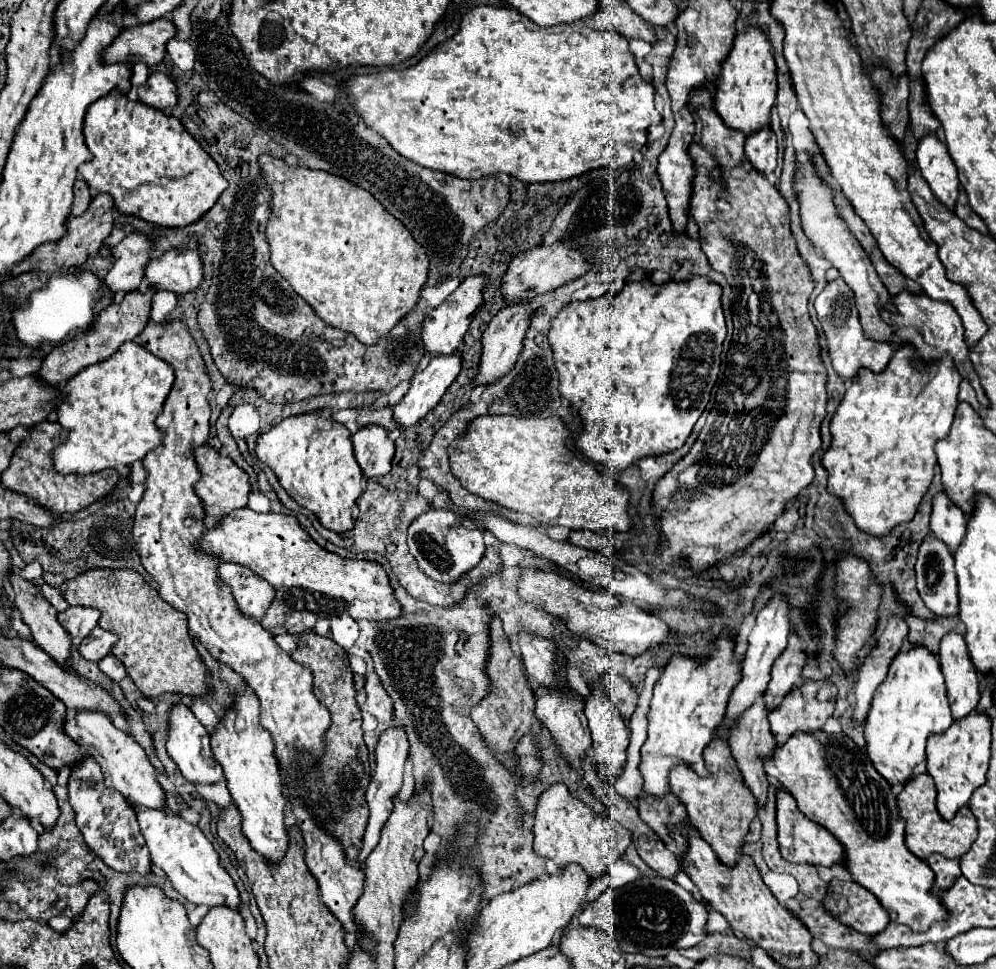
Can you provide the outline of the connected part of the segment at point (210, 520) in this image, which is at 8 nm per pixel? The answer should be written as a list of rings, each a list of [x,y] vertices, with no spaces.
[[[207,443],[201,445],[199,449],[195,449],[195,461],[197,467],[201,471],[201,479],[195,483],[195,495],[203,501],[203,509],[205,509],[205,527],[213,529],[217,527],[217,523],[221,521],[223,515],[227,515],[229,511],[235,511],[239,507],[247,505],[247,495],[251,493],[251,485],[249,485],[249,477],[243,469],[239,469],[231,457],[227,457],[225,453],[215,451],[213,447],[209,447]]]

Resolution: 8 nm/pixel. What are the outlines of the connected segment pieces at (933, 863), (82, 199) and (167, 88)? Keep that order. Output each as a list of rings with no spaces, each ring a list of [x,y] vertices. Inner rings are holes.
[[[931,855],[927,859],[927,865],[935,873],[935,881],[931,887],[931,893],[941,893],[953,885],[953,881],[959,877],[959,859],[947,859],[943,855]]]
[[[81,177],[75,181],[73,191],[75,191],[75,201],[73,201],[73,207],[71,207],[71,215],[77,217],[77,215],[81,215],[89,207],[89,203],[91,203],[91,191],[89,191],[85,179],[81,179]]]
[[[153,73],[149,75],[147,83],[137,89],[137,99],[159,111],[173,107],[177,103],[175,83],[163,73]]]

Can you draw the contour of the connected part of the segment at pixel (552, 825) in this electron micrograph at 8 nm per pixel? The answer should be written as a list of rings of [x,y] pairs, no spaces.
[[[555,783],[541,793],[535,811],[533,835],[533,849],[537,855],[555,861],[559,869],[565,869],[569,863],[577,863],[585,869],[589,879],[603,877],[631,843],[631,833],[625,827],[611,819],[597,817],[587,805],[571,797],[563,783]]]

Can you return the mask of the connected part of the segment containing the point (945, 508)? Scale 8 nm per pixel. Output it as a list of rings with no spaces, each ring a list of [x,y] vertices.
[[[939,493],[933,499],[933,513],[931,513],[931,533],[947,545],[951,553],[961,545],[967,533],[967,517],[947,499],[945,493]]]

